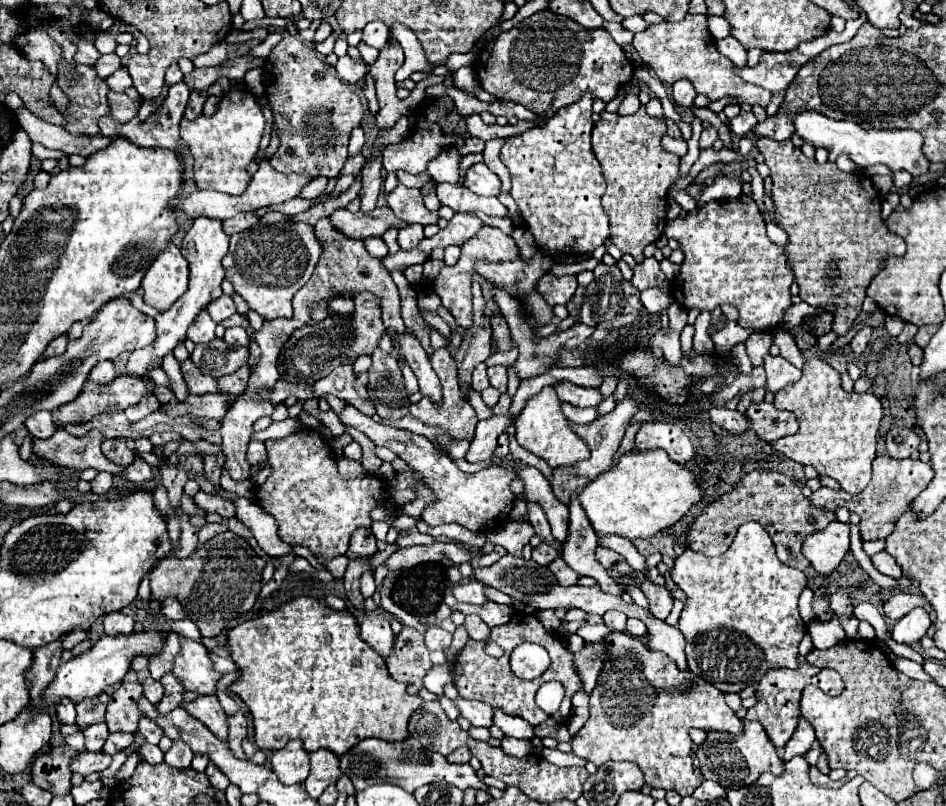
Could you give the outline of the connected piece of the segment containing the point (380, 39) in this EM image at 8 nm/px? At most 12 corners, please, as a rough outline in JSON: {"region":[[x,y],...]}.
{"region":[[382,21],[364,27],[364,43],[382,49],[388,27]]}

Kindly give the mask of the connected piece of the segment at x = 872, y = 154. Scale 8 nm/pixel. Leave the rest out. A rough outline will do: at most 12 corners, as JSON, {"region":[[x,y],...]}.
{"region":[[816,111],[794,117],[796,135],[848,153],[858,167],[928,173],[914,129],[862,129]]}

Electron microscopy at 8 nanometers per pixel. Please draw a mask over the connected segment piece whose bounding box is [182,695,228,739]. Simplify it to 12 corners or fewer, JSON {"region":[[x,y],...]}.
{"region":[[216,695],[182,705],[216,737],[228,737],[228,715]]}

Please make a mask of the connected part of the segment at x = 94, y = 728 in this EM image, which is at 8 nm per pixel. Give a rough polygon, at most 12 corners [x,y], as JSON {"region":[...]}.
{"region":[[106,723],[84,729],[86,751],[100,751],[108,737]]}

